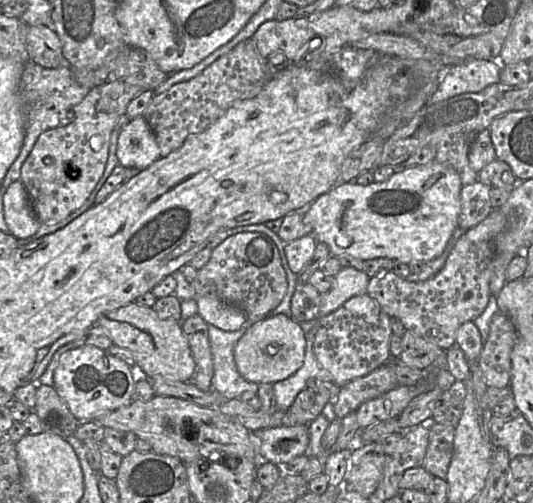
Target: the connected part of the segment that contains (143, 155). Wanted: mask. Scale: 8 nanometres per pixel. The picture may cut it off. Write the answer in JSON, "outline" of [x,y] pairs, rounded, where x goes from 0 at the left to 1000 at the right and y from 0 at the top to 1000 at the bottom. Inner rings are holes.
{"outline":[[[268,229],[244,239],[227,258],[218,308],[223,326],[263,340],[302,312],[291,266]]]}

